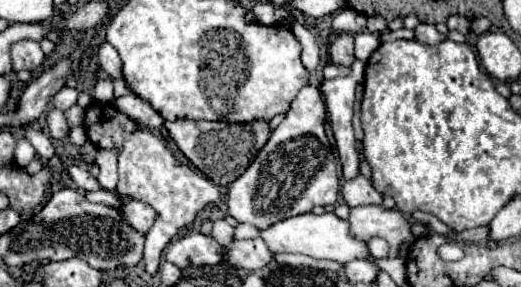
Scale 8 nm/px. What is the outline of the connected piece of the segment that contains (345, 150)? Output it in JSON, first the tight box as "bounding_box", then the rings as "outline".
{"bounding_box":[320,60,366,180],"outline":[[[356,60],[352,76],[324,80],[320,86],[326,100],[328,118],[334,130],[346,180],[358,176],[358,150],[354,146],[356,138],[352,130],[352,108],[354,108],[354,90],[356,90],[356,84],[364,78],[364,70],[366,70],[366,64],[362,60]]]}

